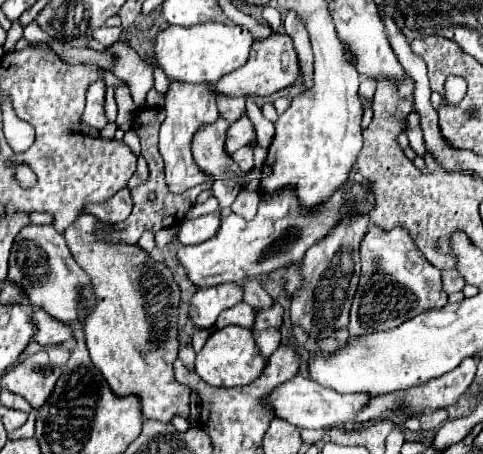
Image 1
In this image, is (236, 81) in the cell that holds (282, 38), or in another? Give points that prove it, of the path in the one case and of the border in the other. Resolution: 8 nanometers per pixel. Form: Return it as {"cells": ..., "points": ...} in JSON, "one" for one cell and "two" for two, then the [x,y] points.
{"cells":"one","points":[[260,67]]}

